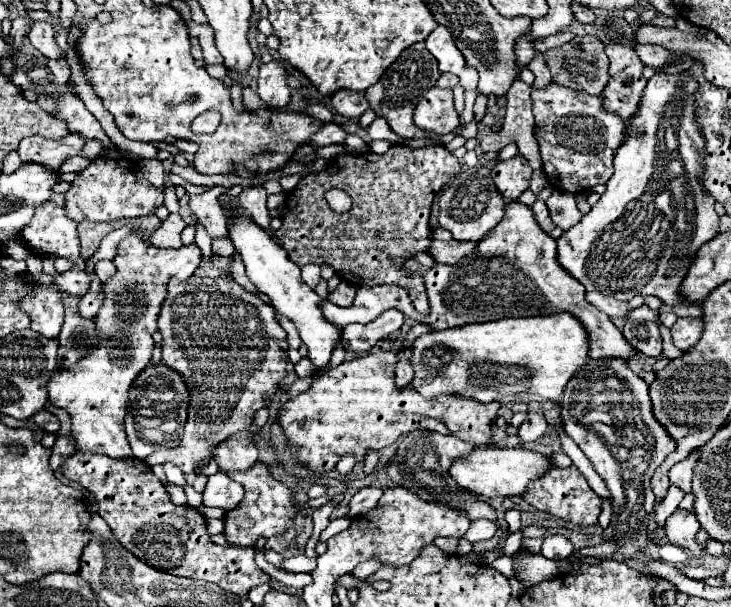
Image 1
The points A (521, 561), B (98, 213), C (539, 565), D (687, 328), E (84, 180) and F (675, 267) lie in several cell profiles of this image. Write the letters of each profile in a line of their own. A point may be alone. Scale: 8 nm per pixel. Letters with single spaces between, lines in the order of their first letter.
A C
B E
D
F

